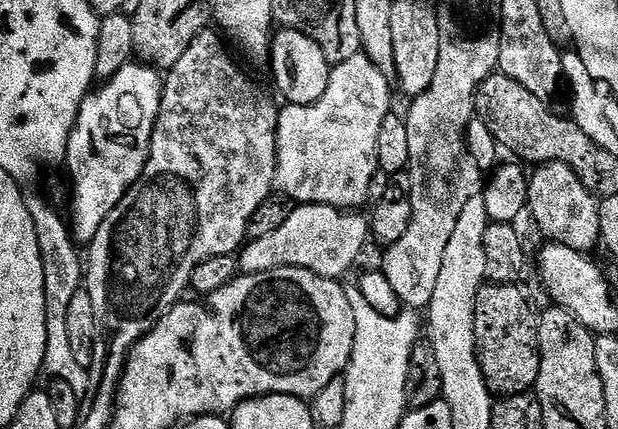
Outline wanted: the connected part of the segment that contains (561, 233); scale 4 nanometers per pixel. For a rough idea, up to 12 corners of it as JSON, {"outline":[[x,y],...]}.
{"outline":[[563,163],[529,173],[529,215],[551,244],[593,253],[599,197]]}

